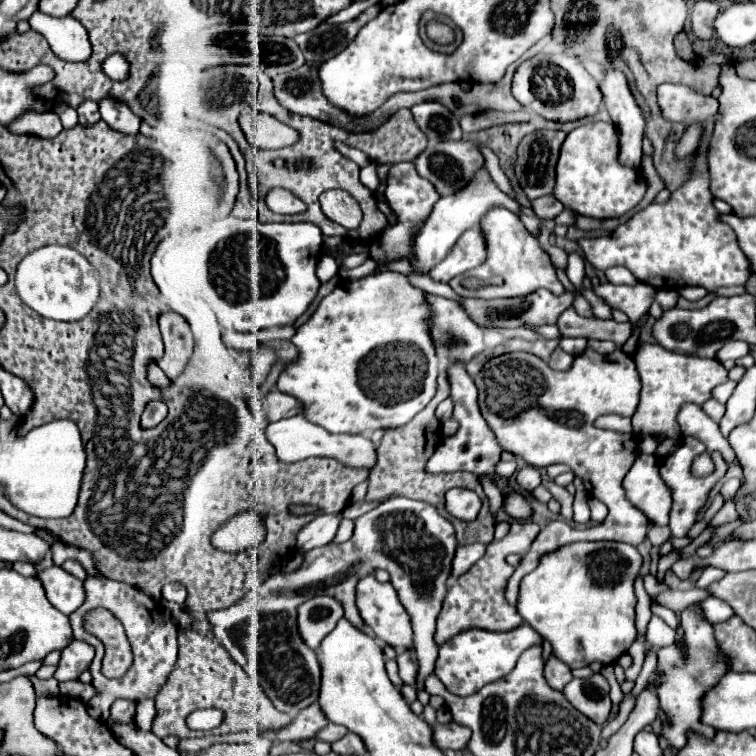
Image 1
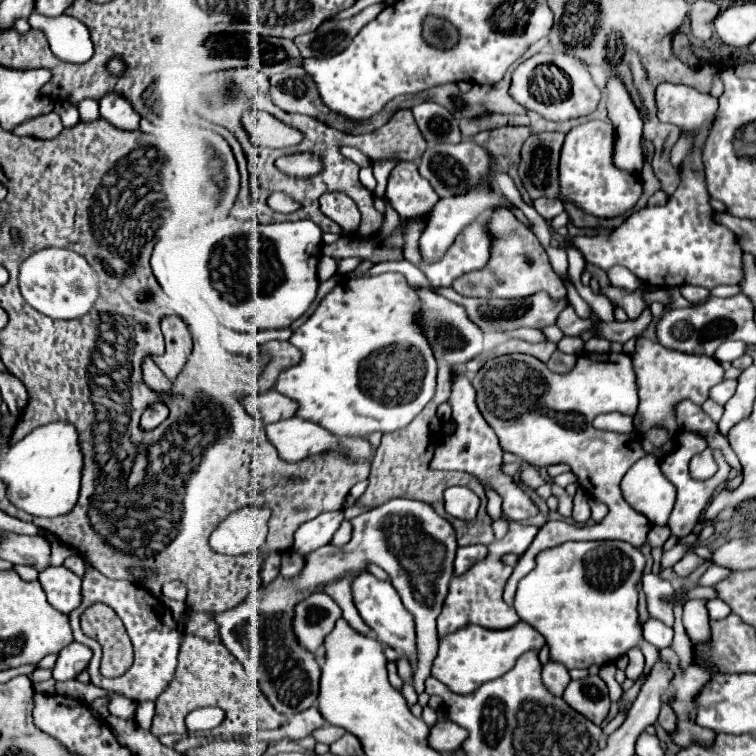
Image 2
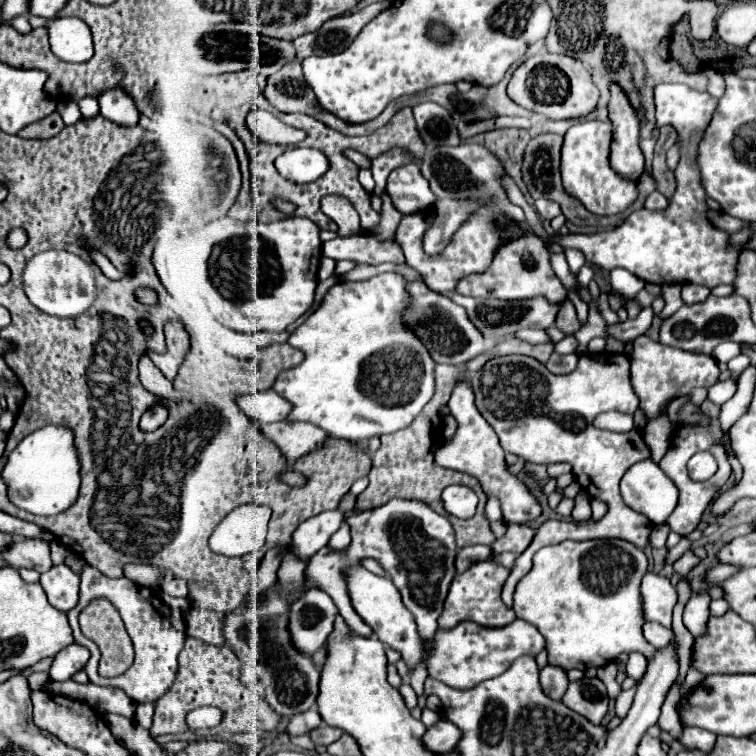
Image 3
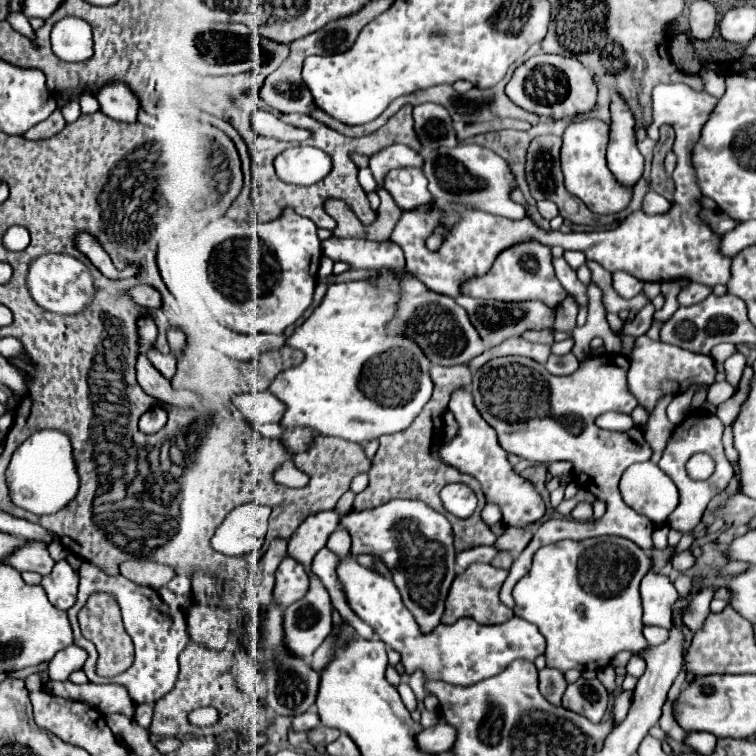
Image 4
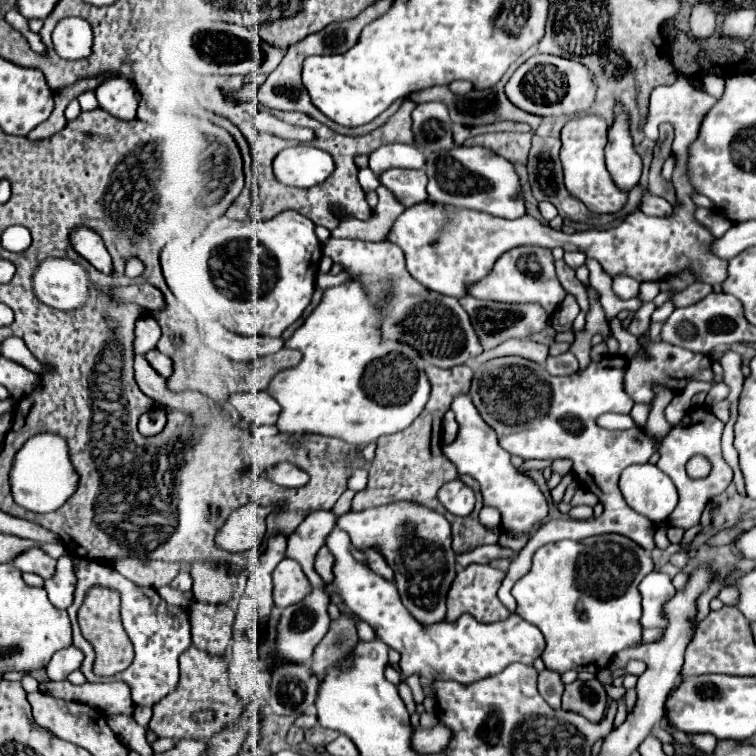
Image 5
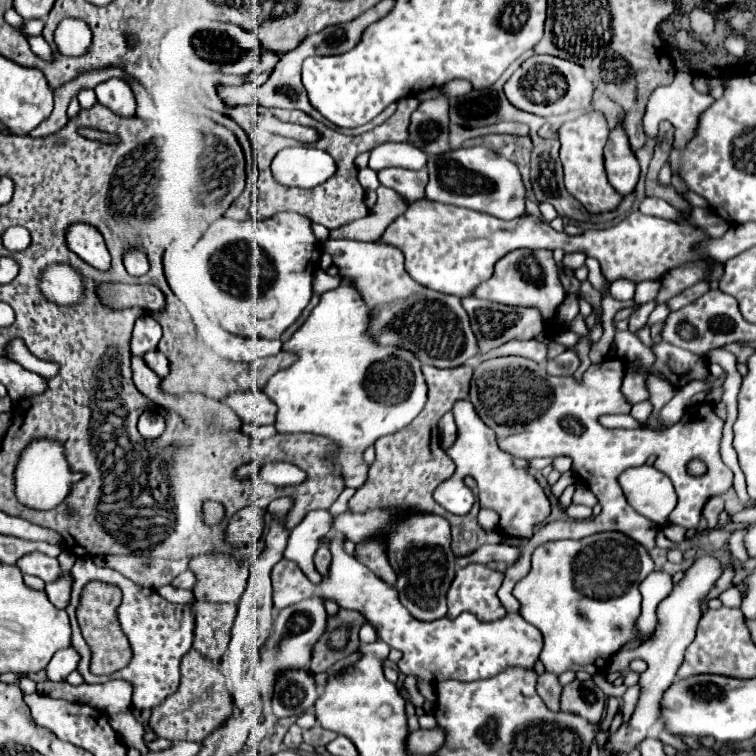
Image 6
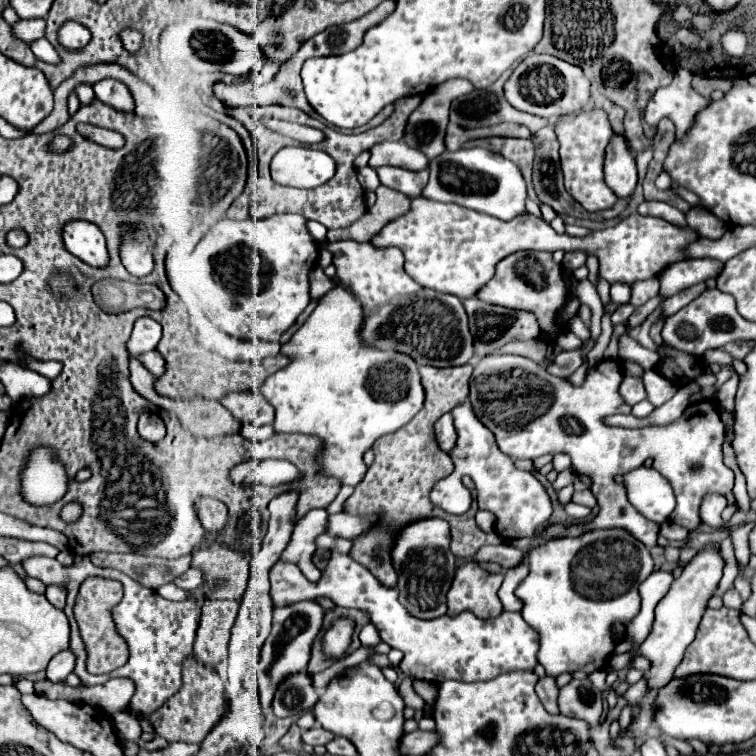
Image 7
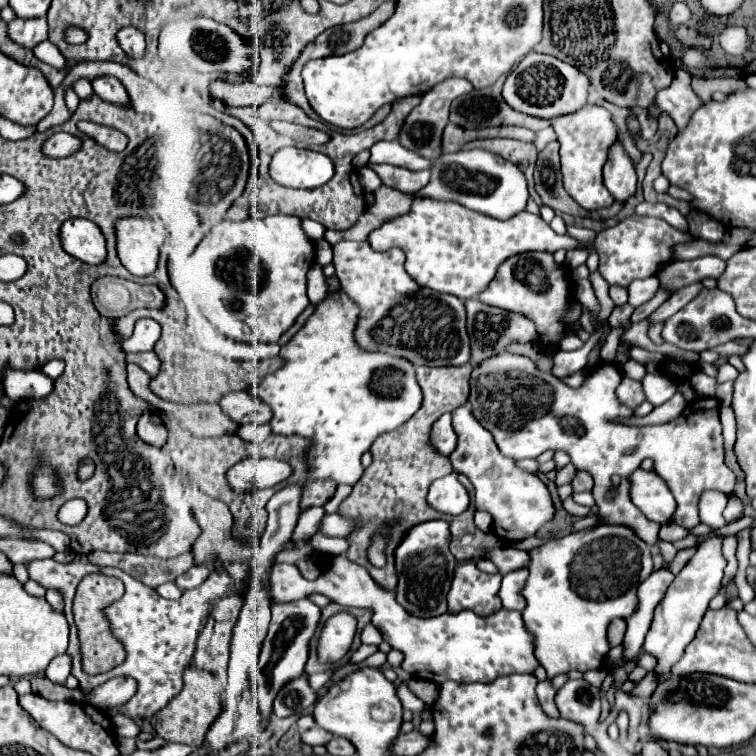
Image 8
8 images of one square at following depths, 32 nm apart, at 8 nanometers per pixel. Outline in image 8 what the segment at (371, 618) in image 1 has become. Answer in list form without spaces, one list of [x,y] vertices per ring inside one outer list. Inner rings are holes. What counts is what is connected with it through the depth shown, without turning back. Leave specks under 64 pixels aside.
[[[332,556],[322,576],[314,582],[306,580],[294,564],[274,564],[270,574],[274,602],[282,604],[308,598],[310,594],[324,594],[340,606],[372,608],[372,624],[380,630],[384,642],[404,654],[402,670],[412,678],[436,684],[442,684],[444,680],[488,682],[512,672],[534,672],[538,666],[534,656],[534,636],[526,630],[520,612],[502,608],[500,612],[484,618],[464,610],[460,614],[416,618],[396,602],[394,590],[380,588],[364,566],[358,566],[344,556]]]

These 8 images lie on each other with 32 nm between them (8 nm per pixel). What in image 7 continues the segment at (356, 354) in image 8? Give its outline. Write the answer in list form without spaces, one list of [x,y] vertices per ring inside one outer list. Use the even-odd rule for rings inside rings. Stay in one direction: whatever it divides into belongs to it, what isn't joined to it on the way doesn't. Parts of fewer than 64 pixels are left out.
[[[336,286],[328,294],[324,294],[310,314],[310,318],[302,324],[302,328],[282,344],[282,354],[290,356],[292,362],[272,374],[260,394],[264,394],[270,404],[276,408],[274,430],[276,432],[302,432],[302,434],[316,434],[324,440],[324,452],[320,456],[320,464],[324,472],[332,472],[342,484],[358,486],[366,474],[366,464],[362,454],[384,434],[396,432],[406,426],[424,406],[424,386],[420,380],[418,364],[402,352],[394,350],[378,350],[364,342],[360,336],[364,324],[364,310],[356,296],[348,290]]]

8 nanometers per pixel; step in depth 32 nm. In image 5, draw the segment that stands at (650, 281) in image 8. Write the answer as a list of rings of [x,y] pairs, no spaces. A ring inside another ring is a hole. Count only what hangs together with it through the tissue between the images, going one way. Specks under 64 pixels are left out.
[[[642,282],[638,296],[640,296],[644,302],[652,302],[658,292],[660,292],[660,282]]]

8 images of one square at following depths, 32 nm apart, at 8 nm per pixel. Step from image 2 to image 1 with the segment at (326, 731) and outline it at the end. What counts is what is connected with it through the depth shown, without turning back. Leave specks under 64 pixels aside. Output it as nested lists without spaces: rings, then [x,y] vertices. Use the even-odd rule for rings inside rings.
[[[328,724],[324,730],[318,732],[318,740],[324,740],[324,742],[336,742],[340,740],[344,734],[348,732],[346,726],[340,726],[340,724]]]

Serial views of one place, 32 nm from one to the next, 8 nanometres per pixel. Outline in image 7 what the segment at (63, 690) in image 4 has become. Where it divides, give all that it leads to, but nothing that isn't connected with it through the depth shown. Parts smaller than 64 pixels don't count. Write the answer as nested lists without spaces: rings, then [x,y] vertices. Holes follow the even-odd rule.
[[[112,678],[100,686],[76,686],[76,688],[68,686],[66,682],[54,684],[50,680],[40,680],[34,684],[34,688],[42,696],[48,696],[54,700],[62,698],[68,702],[86,702],[108,714],[128,710],[128,704],[134,692],[132,680],[124,680],[124,678]]]

